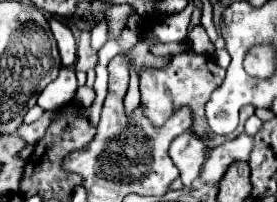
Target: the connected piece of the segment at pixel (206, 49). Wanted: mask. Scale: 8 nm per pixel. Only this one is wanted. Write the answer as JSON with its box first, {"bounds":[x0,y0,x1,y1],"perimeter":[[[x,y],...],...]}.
{"bounds":[189,25,213,55],"perimeter":[[[197,25],[197,27],[193,27],[191,31],[189,31],[189,47],[193,49],[193,51],[199,51],[201,55],[213,55],[213,43],[211,43],[211,39],[207,37],[207,33],[205,33],[205,29],[201,27],[201,25]]]}

